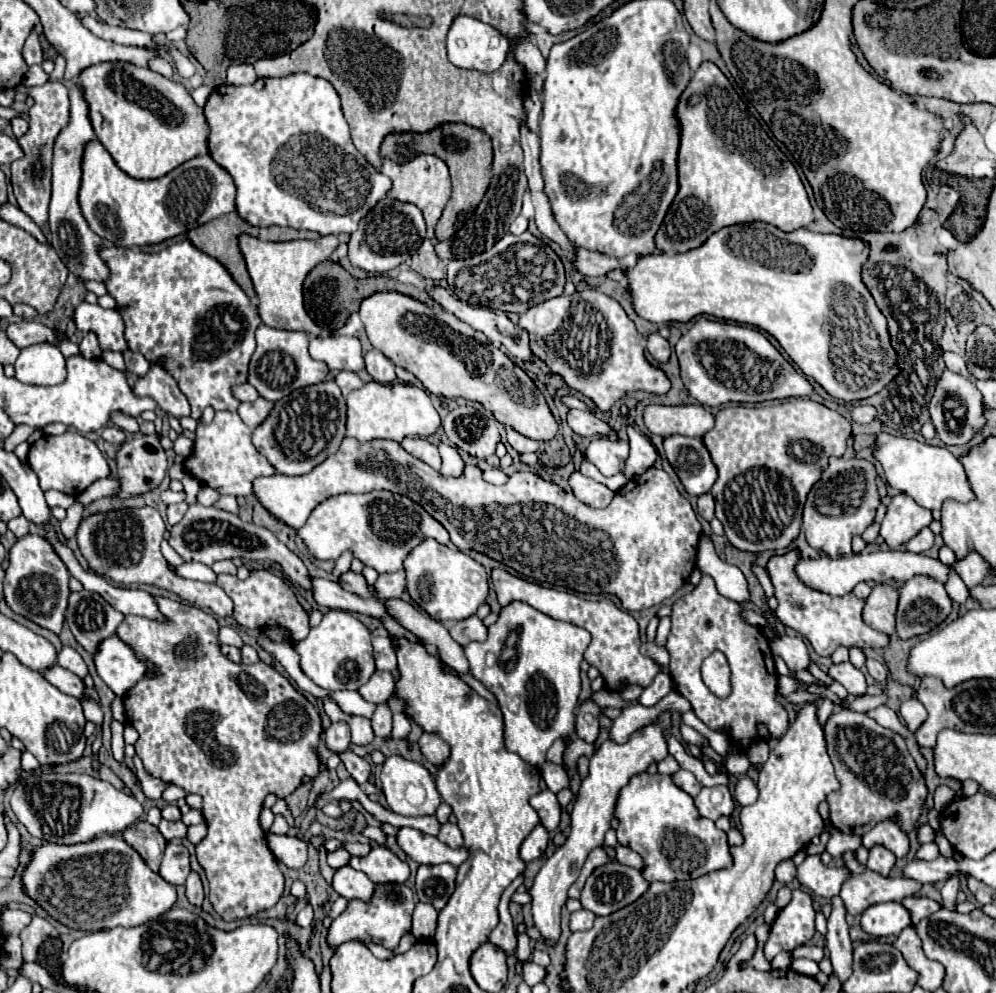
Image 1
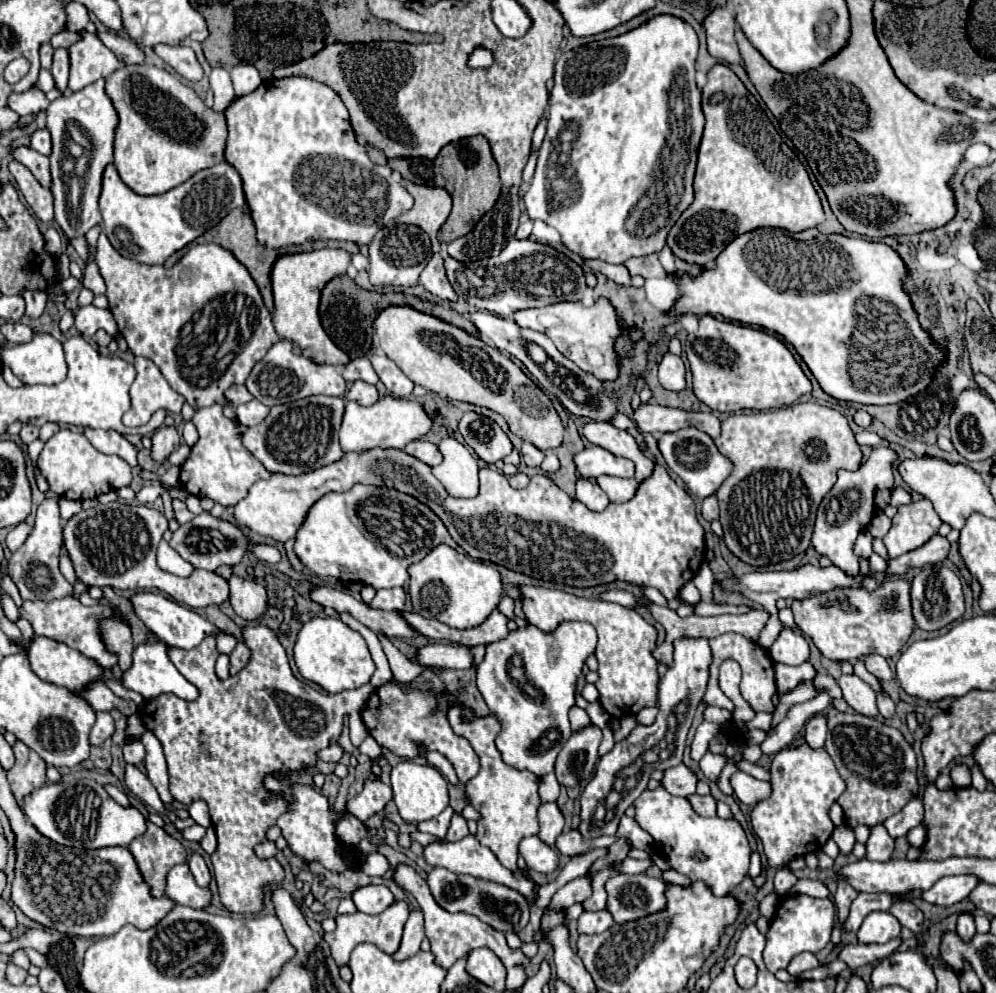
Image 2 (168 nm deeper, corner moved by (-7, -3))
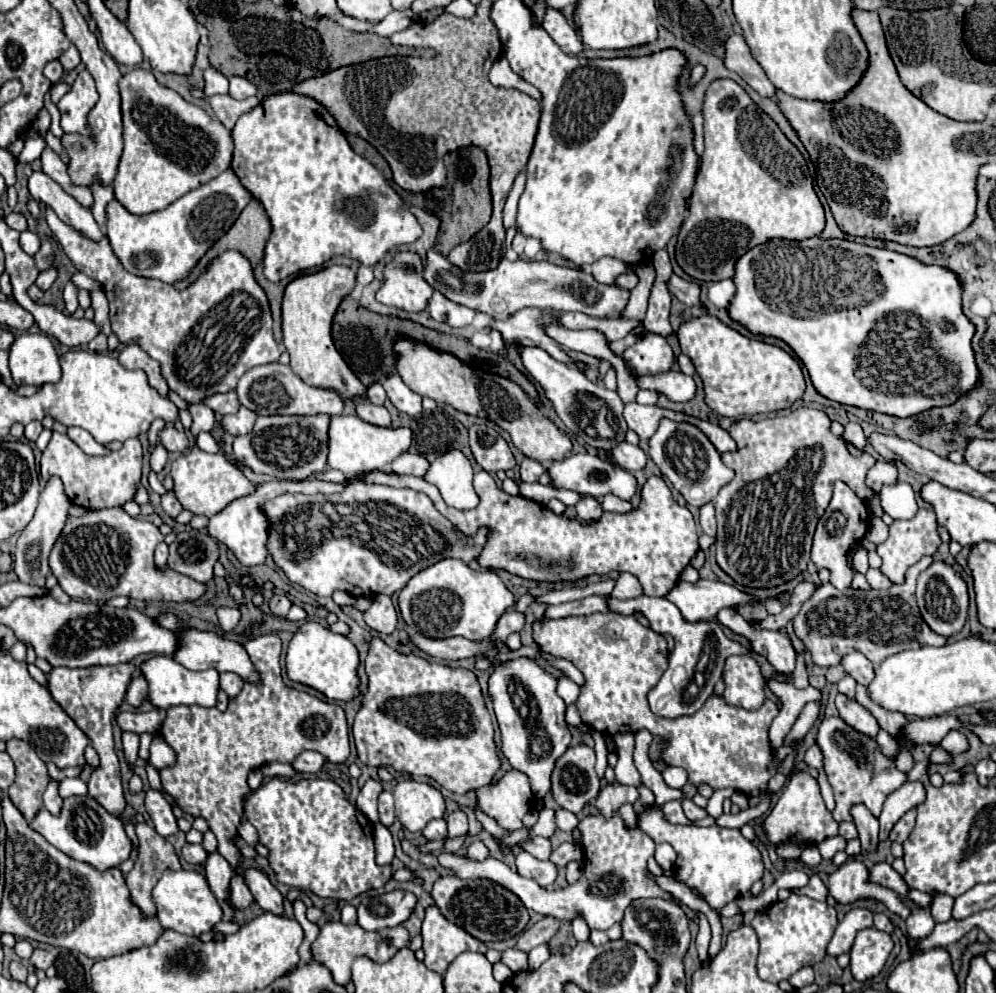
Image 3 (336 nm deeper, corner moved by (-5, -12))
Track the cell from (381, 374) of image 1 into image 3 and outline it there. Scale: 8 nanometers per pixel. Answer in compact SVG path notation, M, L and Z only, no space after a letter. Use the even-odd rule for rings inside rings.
M396 372L388 374L386 380L382 380L382 386L388 394L388 400L400 412L410 414L410 416L420 416L422 414L422 398L416 392L412 392Z

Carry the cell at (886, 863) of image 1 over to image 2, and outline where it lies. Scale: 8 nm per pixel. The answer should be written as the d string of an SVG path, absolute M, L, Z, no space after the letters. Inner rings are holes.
M884 825L870 827L870 837L866 841L866 859L870 861L890 861L894 851L894 839L888 835Z

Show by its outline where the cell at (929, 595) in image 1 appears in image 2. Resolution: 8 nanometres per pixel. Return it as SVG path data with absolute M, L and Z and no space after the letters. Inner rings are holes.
M928 565L924 567L914 579L912 579L912 613L916 619L916 625L926 631L936 631L942 629L956 619L962 617L964 613L964 593L958 575L946 567L946 565Z

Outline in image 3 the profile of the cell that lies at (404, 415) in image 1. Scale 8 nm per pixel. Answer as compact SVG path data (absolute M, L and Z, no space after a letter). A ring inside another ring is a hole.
M334 416L330 420L330 456L328 464L344 474L358 474L368 470L382 470L394 462L412 444L412 430L406 426L384 428L364 422L358 416Z

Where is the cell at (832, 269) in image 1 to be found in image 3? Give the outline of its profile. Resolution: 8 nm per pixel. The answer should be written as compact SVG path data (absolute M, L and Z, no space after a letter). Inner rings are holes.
M816 236L816 238L802 240L802 242L772 240L772 244L768 244L768 248L766 246L750 248L744 256L738 258L738 262L734 266L734 278L732 280L736 284L736 294L734 294L732 302L728 304L728 316L732 320L736 320L738 324L742 324L752 334L774 336L774 338L784 340L796 352L796 356L802 360L802 364L806 366L814 388L822 396L826 396L828 400L848 404L848 406L856 406L856 408L864 408L864 410L872 410L872 412L882 412L882 414L890 414L890 416L908 418L912 414L924 412L924 410L934 408L934 406L952 404L958 396L966 394L978 382L978 368L974 364L974 352L970 348L974 326L962 314L958 278L952 272L948 272L946 268L924 266L910 256L904 256L904 254L898 254L898 252L892 252L892 250L886 250L886 248L870 248L870 246L864 246L864 244L856 244L856 242L848 242L848 240L836 240L836 238L834 240L822 240L822 238ZM814 272L816 272L816 276L812 278ZM938 330L946 332L944 338L940 336L940 346L938 346ZM942 344L944 344L944 348L942 348ZM938 378L940 378L940 396L938 396Z

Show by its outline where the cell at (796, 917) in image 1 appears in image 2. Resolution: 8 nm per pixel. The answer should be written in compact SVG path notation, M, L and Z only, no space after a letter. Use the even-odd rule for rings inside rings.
M810 895L780 897L776 913L770 919L770 925L766 931L766 947L762 953L768 971L776 973L778 969L786 969L788 963L804 951L818 953L820 949L824 949L830 941L834 921L836 921L836 907L834 907L832 899L816 899Z

